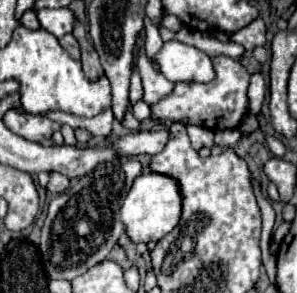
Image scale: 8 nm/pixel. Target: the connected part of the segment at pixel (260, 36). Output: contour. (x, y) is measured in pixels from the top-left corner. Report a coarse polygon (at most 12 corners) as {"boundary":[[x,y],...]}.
{"boundary":[[262,18],[250,26],[234,32],[232,42],[246,50],[264,46],[266,26]]}

